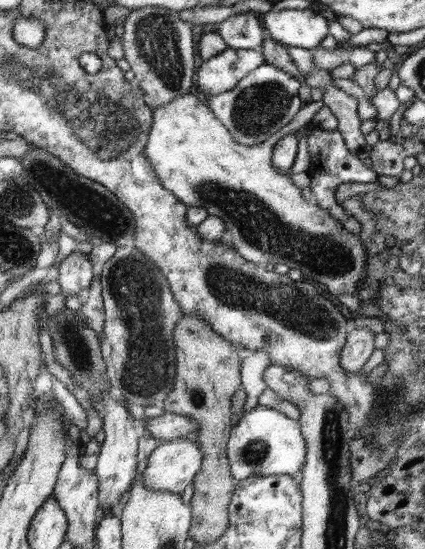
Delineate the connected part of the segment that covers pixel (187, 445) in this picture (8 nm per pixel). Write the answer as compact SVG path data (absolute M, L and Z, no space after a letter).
M193 436L163 441L149 456L142 480L153 491L181 495L193 483L203 462L204 450Z

